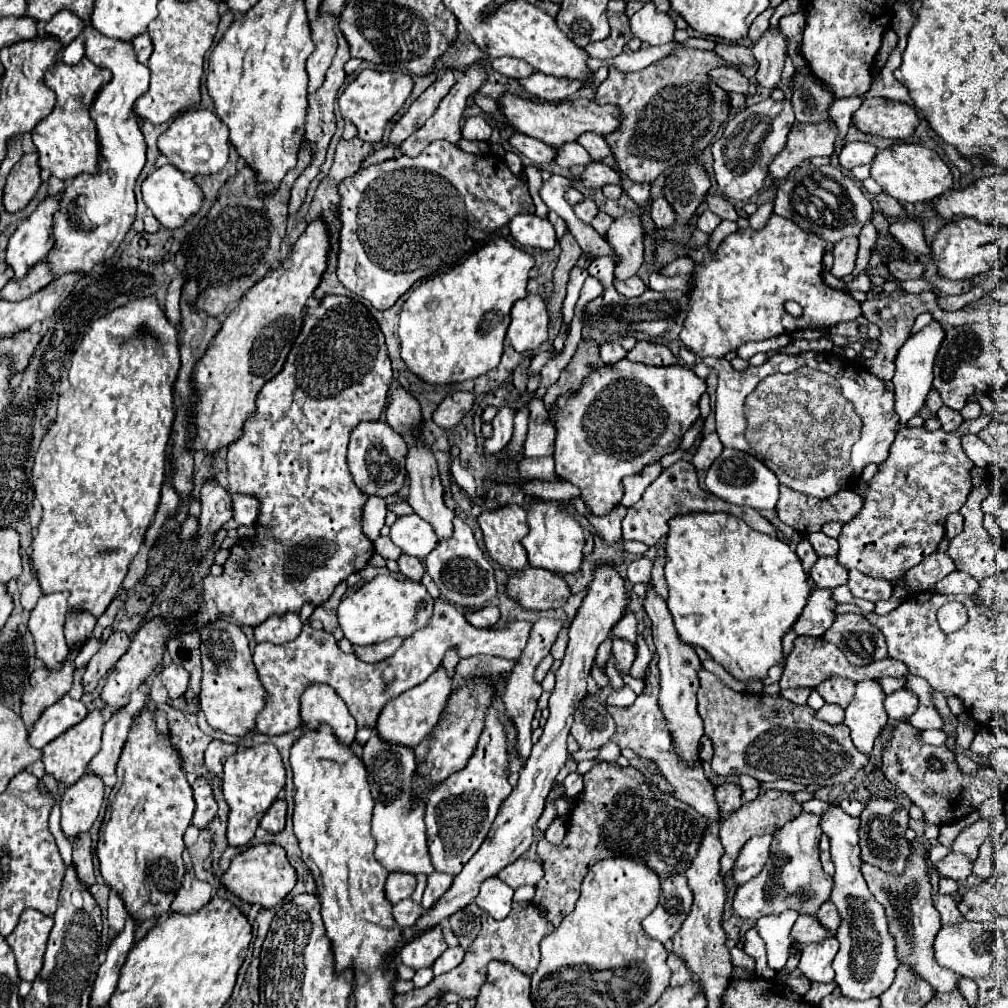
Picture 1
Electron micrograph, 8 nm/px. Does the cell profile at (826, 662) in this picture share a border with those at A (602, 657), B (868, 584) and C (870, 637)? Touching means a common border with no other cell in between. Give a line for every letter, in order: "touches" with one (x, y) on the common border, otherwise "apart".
A: apart
B: apart
C: touches (846, 656)

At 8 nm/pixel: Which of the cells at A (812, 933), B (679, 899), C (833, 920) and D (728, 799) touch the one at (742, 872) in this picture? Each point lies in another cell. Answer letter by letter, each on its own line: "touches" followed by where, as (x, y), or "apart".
A: apart
B: apart
C: apart
D: apart

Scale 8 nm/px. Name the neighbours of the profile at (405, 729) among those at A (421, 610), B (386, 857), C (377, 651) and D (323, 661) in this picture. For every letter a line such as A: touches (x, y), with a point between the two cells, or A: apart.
A: apart
B: touches (392, 744)
C: apart
D: touches (403, 692)

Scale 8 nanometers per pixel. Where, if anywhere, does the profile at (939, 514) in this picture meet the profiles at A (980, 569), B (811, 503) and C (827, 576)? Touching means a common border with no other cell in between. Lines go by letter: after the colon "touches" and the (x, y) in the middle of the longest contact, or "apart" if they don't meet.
A: touches (966, 499)
B: touches (856, 513)
C: touches (840, 563)

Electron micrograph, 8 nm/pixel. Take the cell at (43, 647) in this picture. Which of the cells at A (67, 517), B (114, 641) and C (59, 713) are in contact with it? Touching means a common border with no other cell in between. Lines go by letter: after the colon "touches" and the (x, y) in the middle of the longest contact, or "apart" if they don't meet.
A: touches (60, 591)
B: apart
C: apart

